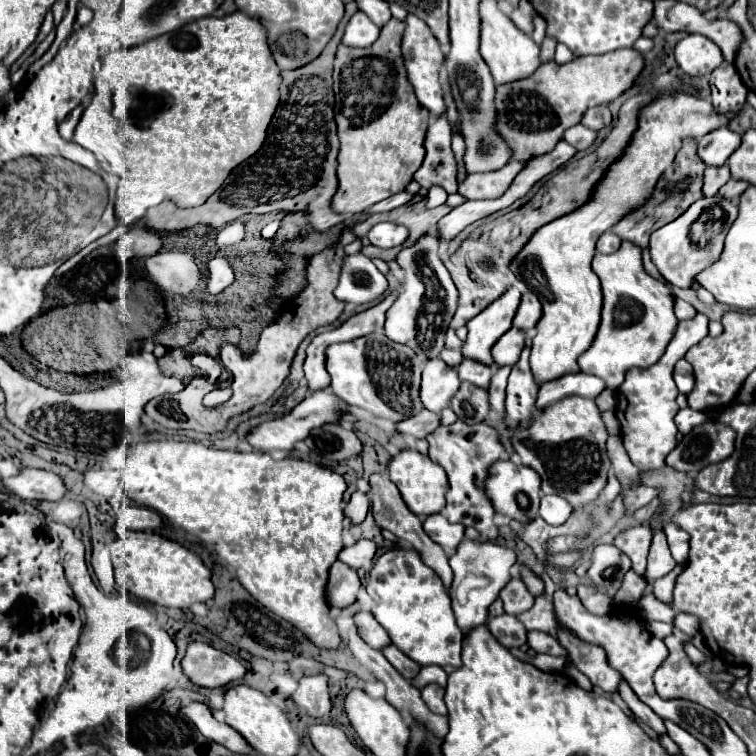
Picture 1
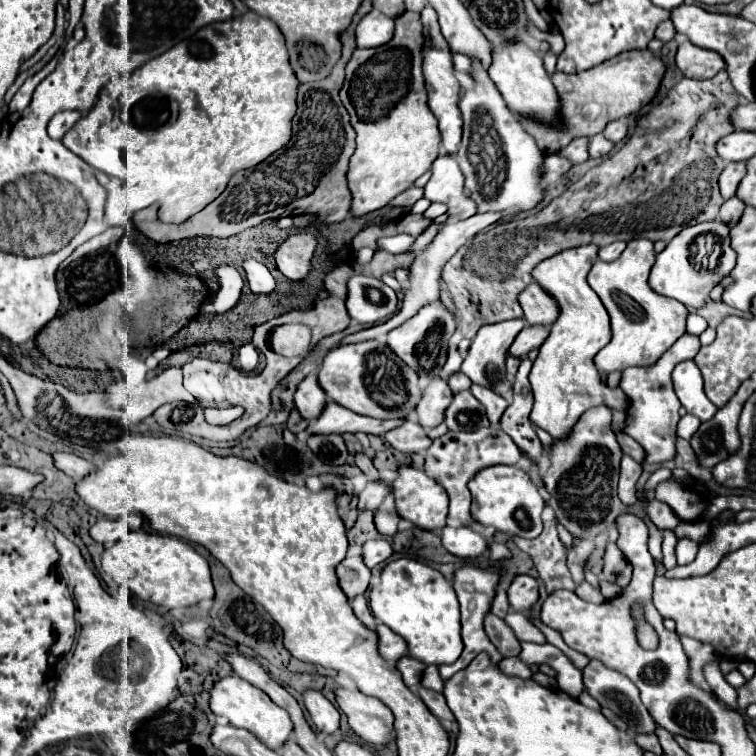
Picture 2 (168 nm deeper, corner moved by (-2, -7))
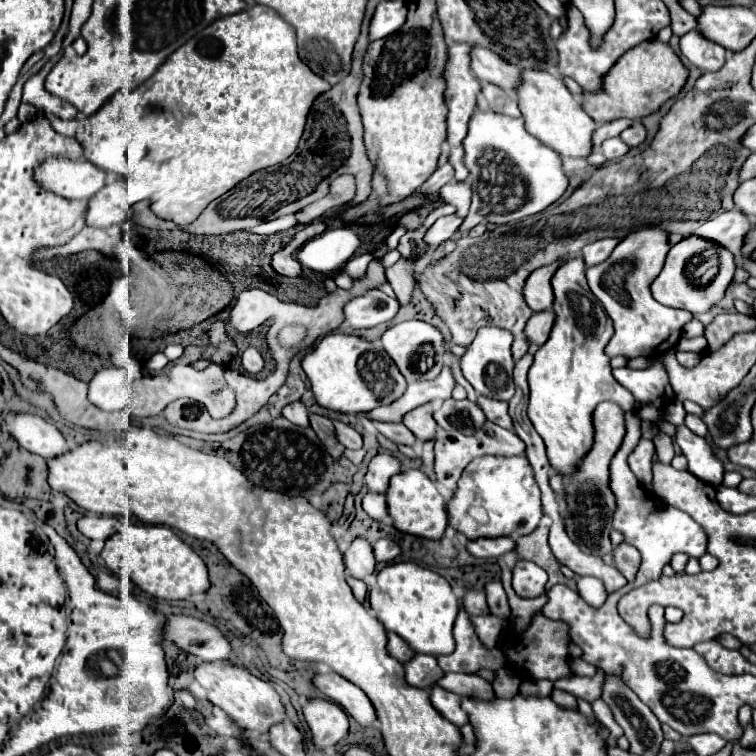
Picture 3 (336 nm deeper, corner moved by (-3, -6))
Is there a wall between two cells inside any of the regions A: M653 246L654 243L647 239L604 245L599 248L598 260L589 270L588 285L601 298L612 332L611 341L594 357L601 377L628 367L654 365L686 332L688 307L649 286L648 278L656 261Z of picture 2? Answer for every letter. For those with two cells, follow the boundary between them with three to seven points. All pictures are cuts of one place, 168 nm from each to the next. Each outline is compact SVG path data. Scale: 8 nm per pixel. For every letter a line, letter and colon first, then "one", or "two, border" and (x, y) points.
A: two, border (627, 243), (615, 260), (598, 260)

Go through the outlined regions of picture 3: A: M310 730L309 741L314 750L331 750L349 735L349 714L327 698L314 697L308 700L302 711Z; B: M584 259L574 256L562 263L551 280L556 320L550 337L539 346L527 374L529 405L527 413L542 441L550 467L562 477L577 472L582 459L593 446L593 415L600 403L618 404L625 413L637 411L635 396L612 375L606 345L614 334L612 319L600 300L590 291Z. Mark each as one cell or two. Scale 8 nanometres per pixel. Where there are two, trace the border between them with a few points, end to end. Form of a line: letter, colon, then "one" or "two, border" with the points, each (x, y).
A: one
B: one

